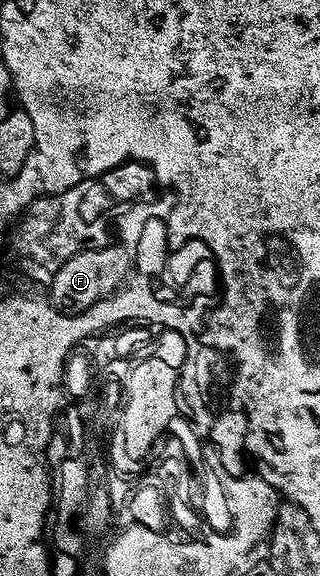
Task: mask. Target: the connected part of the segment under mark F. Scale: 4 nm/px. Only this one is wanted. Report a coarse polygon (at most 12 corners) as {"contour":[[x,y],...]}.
{"contour":[[136,246],[78,252],[57,269],[48,300],[84,313],[124,286]]}

